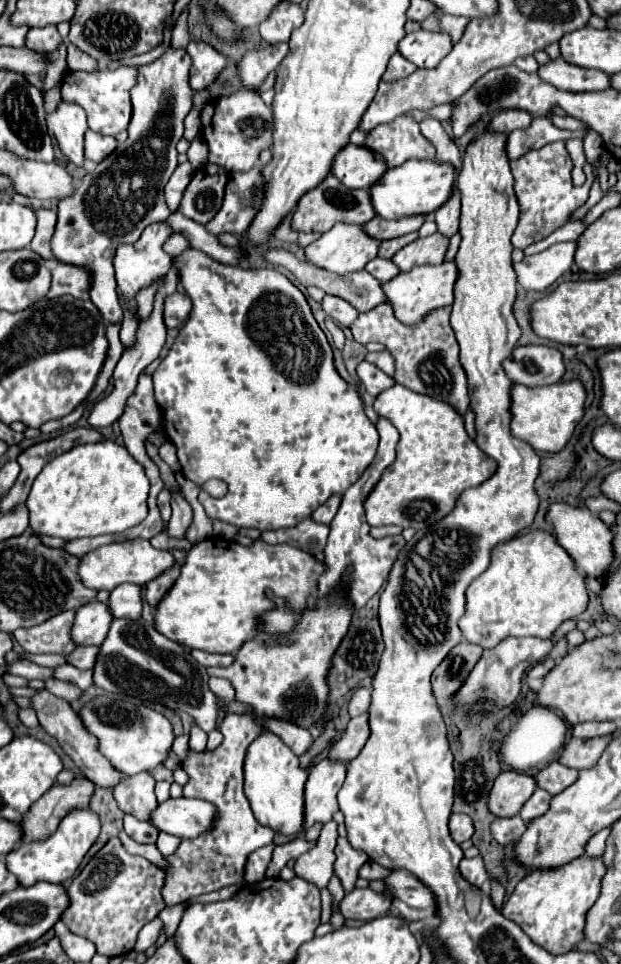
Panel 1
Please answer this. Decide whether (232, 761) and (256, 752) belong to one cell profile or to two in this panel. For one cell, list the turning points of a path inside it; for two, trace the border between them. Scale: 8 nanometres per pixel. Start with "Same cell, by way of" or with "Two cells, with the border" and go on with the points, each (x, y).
Two cells, with the border (264, 730), (247, 747), (247, 752), (244, 754), (244, 792), (249, 800), (255, 819), (263, 825), (268, 825), (275, 831)

